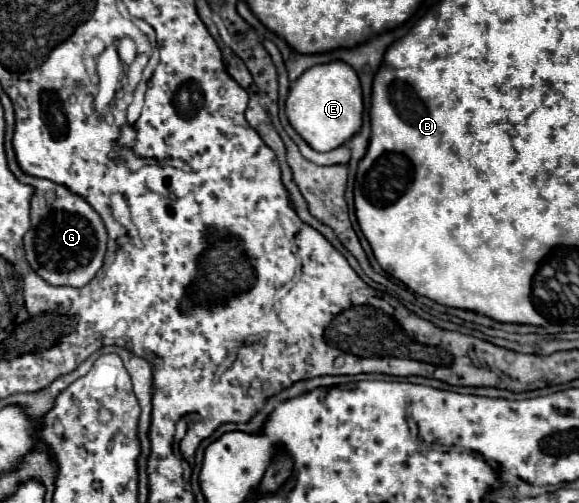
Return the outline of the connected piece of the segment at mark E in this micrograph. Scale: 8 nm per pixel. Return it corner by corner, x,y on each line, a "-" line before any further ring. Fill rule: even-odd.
343,61
315,65
307,69
289,91
285,113
291,127
319,151
331,151
359,133
363,125
363,93
357,73

